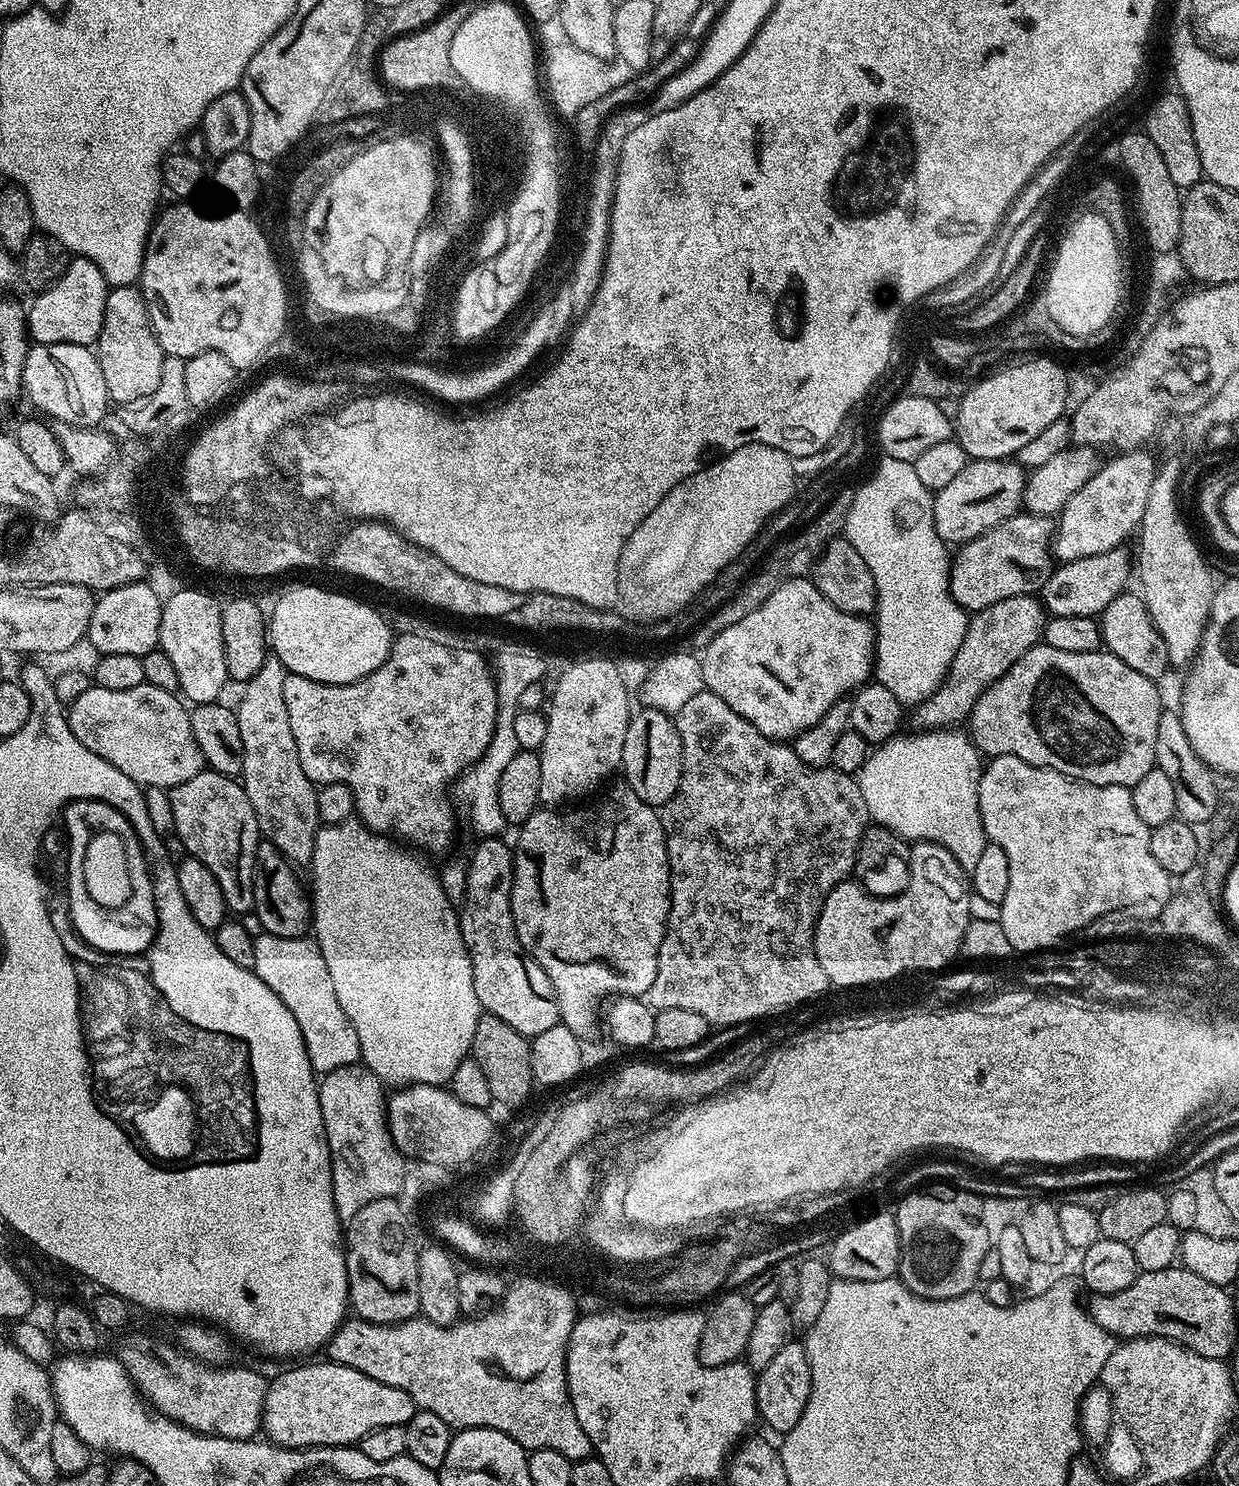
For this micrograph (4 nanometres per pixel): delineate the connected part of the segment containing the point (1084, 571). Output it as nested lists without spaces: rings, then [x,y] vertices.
[[[1121,546],[1114,550],[1106,550],[1106,554],[1098,554],[1090,558],[1078,558],[1067,561],[1063,566],[1053,567],[1050,578],[1044,583],[1042,589],[1042,603],[1048,616],[1061,616],[1062,618],[1099,617],[1100,613],[1125,591],[1128,580],[1128,571],[1133,571],[1134,560],[1128,557],[1127,547]]]

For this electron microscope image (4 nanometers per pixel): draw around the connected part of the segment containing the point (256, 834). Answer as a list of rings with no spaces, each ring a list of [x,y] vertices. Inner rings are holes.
[[[205,770],[194,774],[194,778],[171,788],[168,797],[170,807],[174,809],[176,827],[174,834],[182,838],[182,846],[186,846],[188,854],[198,858],[198,862],[202,862],[202,866],[206,866],[210,869],[210,874],[218,878],[218,886],[222,886],[222,898],[226,898],[229,913],[241,914],[253,911],[256,907],[256,899],[252,879],[256,877],[256,847],[261,844],[262,837],[254,807],[251,806],[241,781],[224,776],[220,772]]]

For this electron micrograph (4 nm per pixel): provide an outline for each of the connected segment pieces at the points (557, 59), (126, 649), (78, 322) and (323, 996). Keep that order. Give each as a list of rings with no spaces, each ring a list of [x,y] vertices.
[[[560,38],[542,48],[542,64],[543,73],[545,70],[548,80],[549,90],[546,94],[549,103],[555,113],[557,110],[560,115],[567,118],[573,118],[586,104],[598,100],[614,88],[632,80],[636,75],[632,67],[619,59],[607,61],[595,58]]]
[[[137,582],[111,588],[109,592],[99,593],[95,597],[96,605],[90,614],[90,626],[88,627],[87,638],[94,644],[101,656],[106,654],[134,654],[145,656],[147,652],[157,651],[160,642],[160,623],[162,622],[162,596],[146,582]]]
[[[77,256],[69,259],[68,268],[58,278],[55,284],[49,288],[37,291],[36,296],[26,308],[28,318],[28,335],[37,344],[87,344],[95,345],[102,330],[102,318],[106,314],[106,298],[109,290],[108,279],[98,270],[94,262],[87,260],[85,256]]]
[[[264,931],[254,939],[252,971],[278,994],[278,998],[282,998],[286,1010],[294,1014],[294,1022],[298,1022],[306,1042],[306,1054],[313,1072],[325,1074],[338,1067],[361,1063],[358,1034],[334,995],[334,981],[330,979],[326,958],[322,958],[322,950],[315,939],[307,935],[282,938]]]

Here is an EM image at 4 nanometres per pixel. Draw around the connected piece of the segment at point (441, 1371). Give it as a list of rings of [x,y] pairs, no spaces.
[[[419,1314],[400,1324],[371,1324],[348,1318],[328,1339],[327,1352],[333,1364],[345,1364],[366,1374],[366,1378],[378,1378],[386,1386],[406,1390],[419,1411],[438,1414],[453,1430],[493,1428],[514,1438],[525,1450],[558,1450],[573,1462],[593,1455],[590,1438],[578,1426],[570,1402],[566,1373],[552,1370],[552,1376],[546,1374],[534,1384],[512,1384],[506,1378],[490,1376],[486,1364],[474,1352],[448,1350],[446,1324],[435,1324]]]

